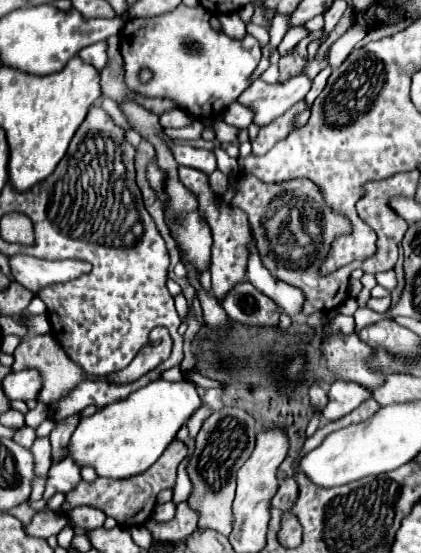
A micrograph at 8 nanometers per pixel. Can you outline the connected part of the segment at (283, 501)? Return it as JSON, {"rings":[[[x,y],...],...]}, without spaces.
{"rings":[[[286,477],[282,481],[282,485],[278,487],[276,495],[272,497],[272,507],[278,507],[278,509],[288,513],[292,509],[292,505],[294,505],[296,497],[298,497],[298,485],[296,485],[296,481],[292,477]]]}

